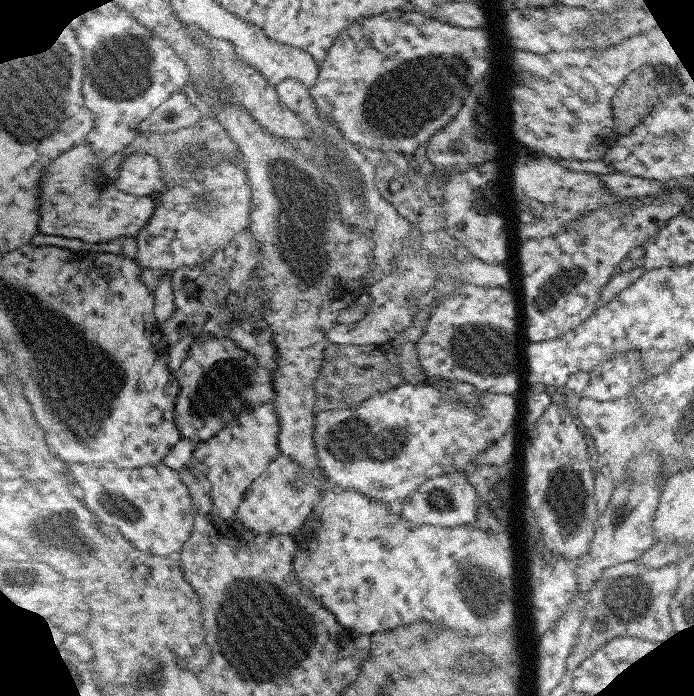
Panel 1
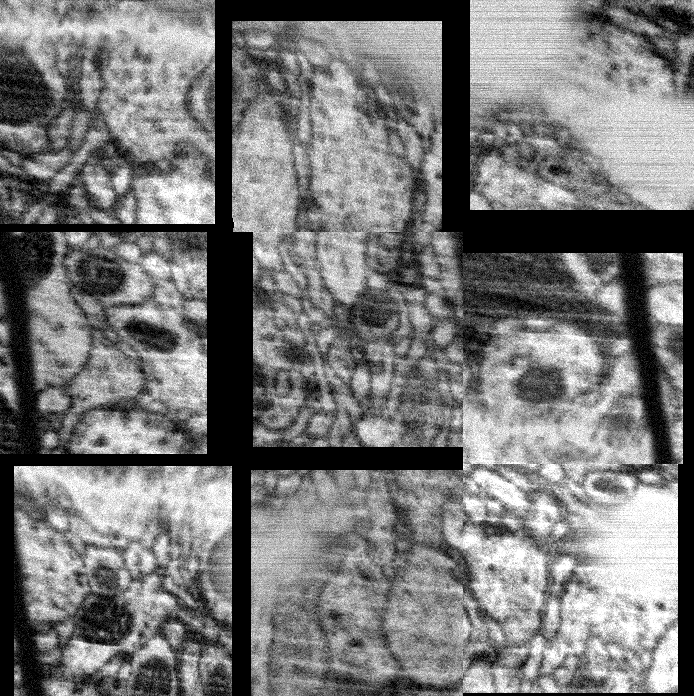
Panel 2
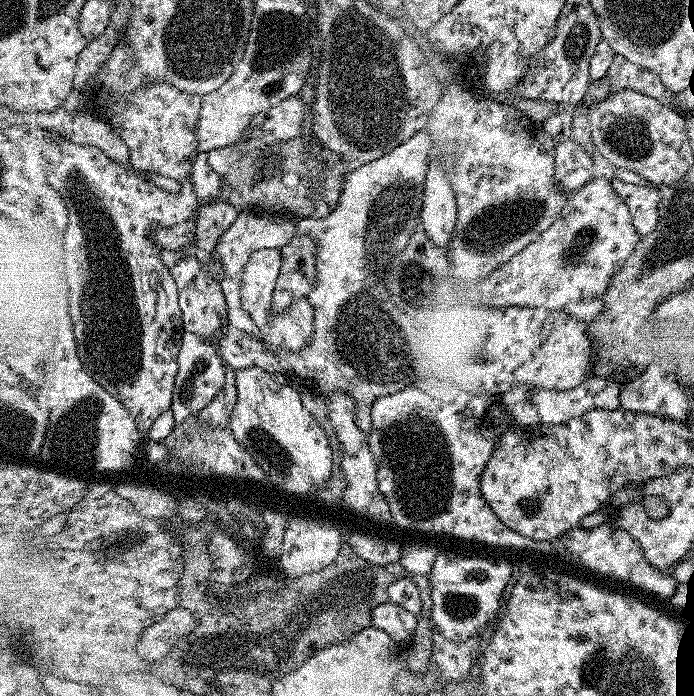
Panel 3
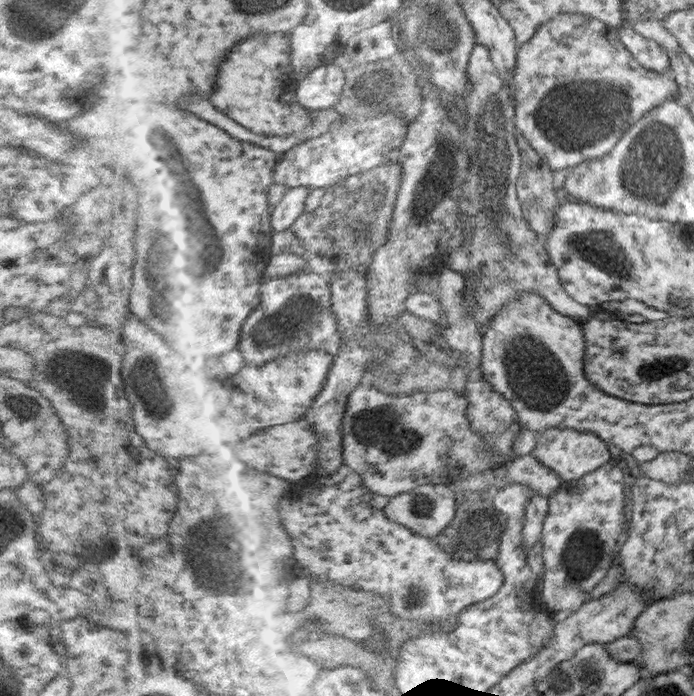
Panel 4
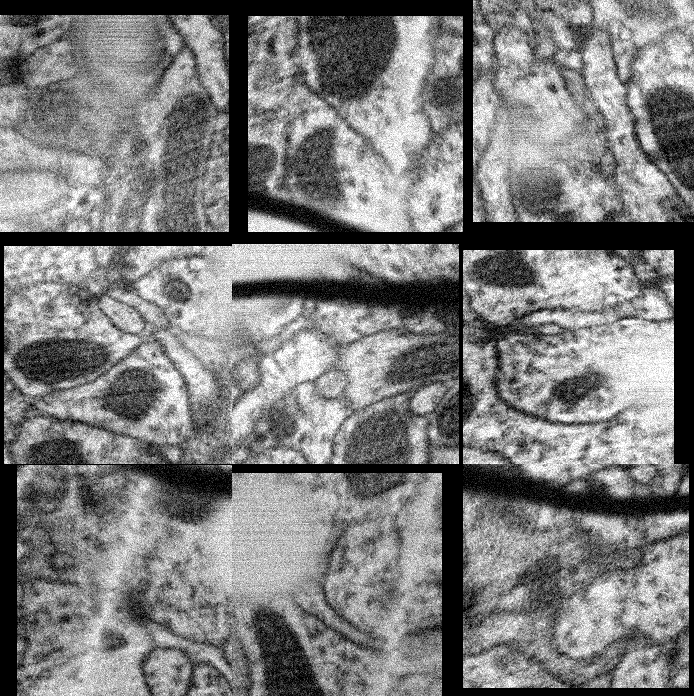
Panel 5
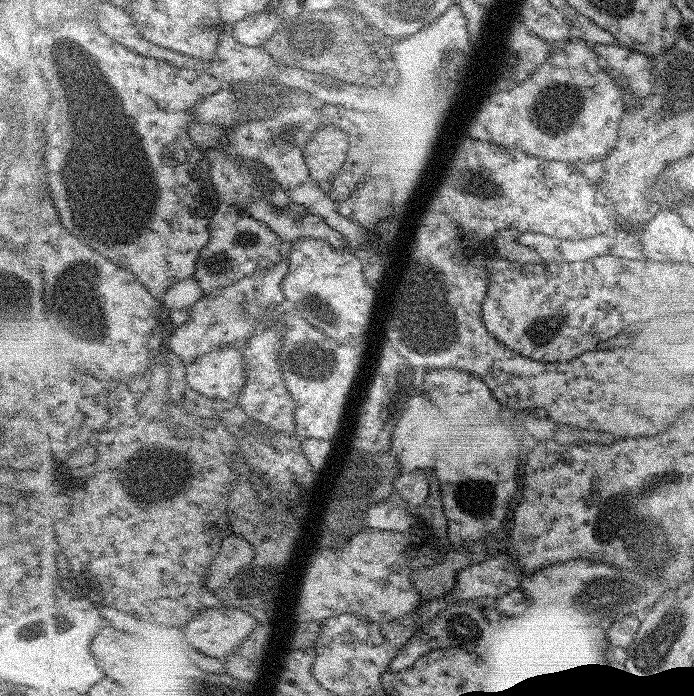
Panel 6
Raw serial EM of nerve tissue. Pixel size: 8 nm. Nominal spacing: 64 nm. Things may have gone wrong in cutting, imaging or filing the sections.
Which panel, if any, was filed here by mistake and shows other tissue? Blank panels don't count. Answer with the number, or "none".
2

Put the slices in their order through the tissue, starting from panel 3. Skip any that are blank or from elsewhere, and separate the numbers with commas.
3, 6, 5, 4, 1

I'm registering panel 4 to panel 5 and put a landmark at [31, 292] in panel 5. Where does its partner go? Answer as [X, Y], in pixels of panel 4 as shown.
[550, 22]

